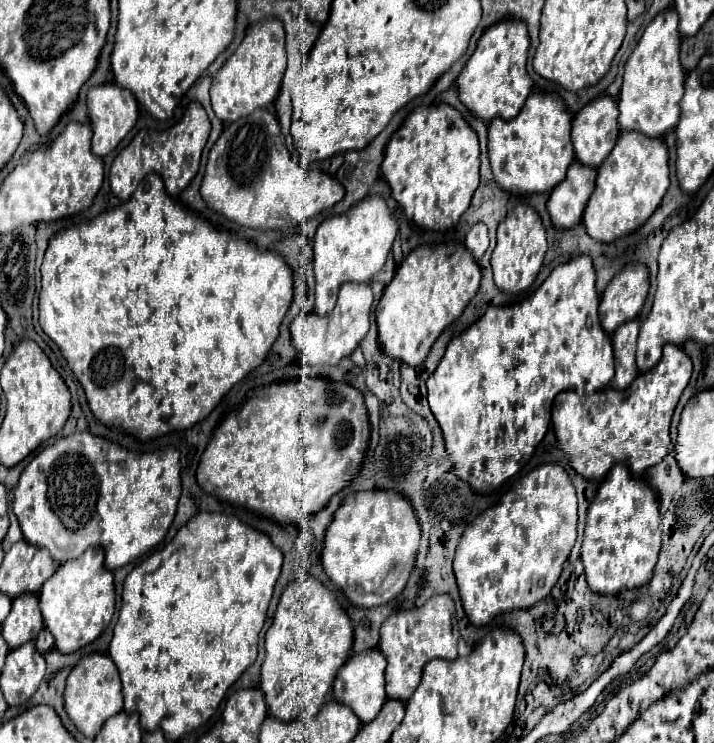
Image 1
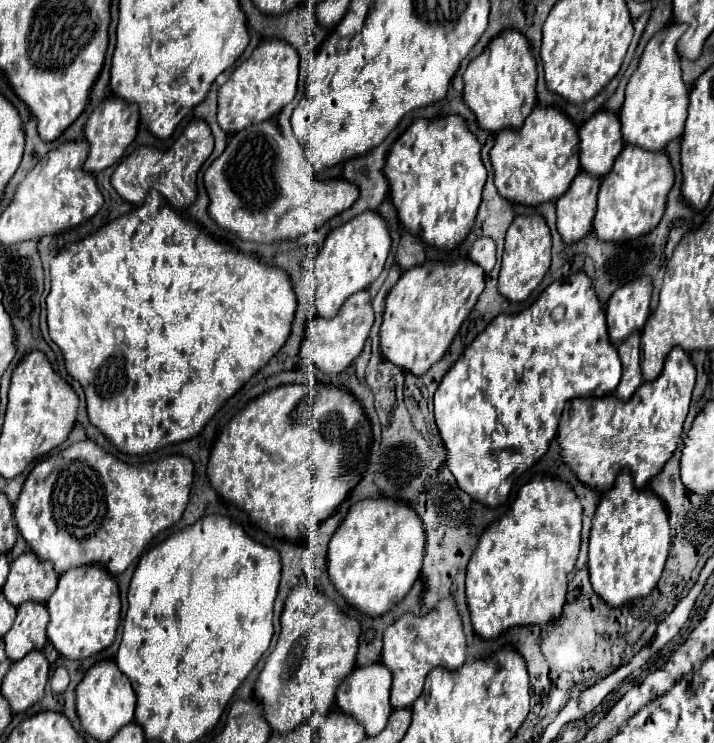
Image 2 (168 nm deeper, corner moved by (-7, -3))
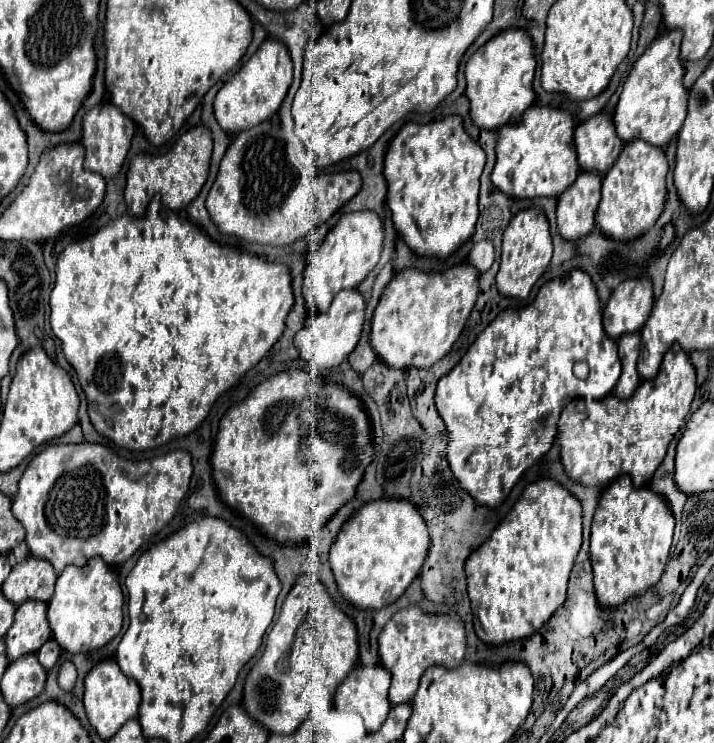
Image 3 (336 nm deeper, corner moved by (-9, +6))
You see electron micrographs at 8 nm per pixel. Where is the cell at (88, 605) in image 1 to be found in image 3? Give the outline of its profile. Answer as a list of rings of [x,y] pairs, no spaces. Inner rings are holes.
[[[93,557],[85,567],[65,567],[57,577],[55,593],[47,603],[53,639],[69,653],[85,653],[107,645],[123,627],[123,603],[125,597],[117,575],[101,557]]]

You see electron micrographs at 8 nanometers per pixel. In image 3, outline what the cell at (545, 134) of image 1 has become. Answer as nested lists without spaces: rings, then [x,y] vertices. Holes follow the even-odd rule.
[[[531,105],[517,123],[499,129],[497,161],[491,171],[491,183],[515,199],[559,197],[579,175],[573,131],[575,123],[569,111]]]

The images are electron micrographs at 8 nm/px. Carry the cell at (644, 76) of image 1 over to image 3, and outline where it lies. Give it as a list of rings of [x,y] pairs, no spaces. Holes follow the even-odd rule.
[[[679,29],[663,31],[633,65],[613,117],[617,135],[623,141],[645,139],[647,143],[665,147],[679,133],[687,117],[687,89],[683,87],[683,63],[679,59],[681,37]]]

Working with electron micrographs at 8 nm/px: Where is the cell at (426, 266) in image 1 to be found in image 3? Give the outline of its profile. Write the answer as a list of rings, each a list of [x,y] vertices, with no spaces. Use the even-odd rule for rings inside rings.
[[[469,263],[439,273],[405,269],[385,287],[371,321],[371,347],[389,367],[431,367],[443,359],[459,339],[479,293],[479,273]]]

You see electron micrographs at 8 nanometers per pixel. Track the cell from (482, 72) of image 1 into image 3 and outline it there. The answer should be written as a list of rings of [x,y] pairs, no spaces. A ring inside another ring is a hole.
[[[509,29],[495,35],[469,59],[465,67],[467,89],[465,95],[471,103],[471,119],[477,127],[495,131],[505,123],[515,123],[529,105],[535,101],[533,75],[535,57],[529,35],[523,29]]]

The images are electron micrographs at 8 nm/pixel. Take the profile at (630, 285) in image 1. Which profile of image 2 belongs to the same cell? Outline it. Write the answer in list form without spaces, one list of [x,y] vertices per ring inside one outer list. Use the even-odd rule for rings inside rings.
[[[641,276],[619,286],[607,302],[607,332],[613,344],[625,340],[631,332],[639,332],[649,318],[651,278]]]

